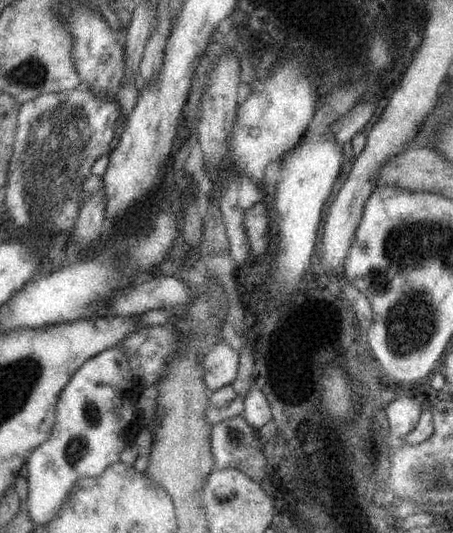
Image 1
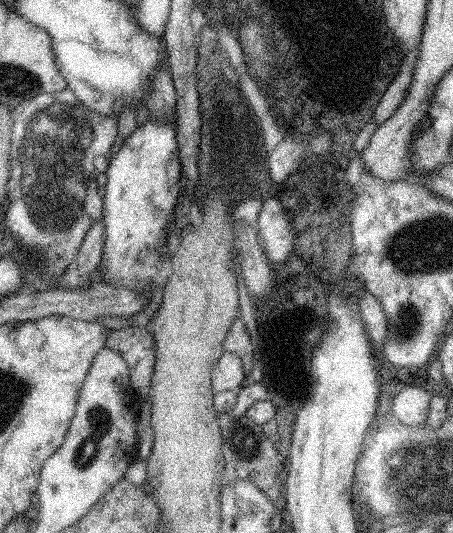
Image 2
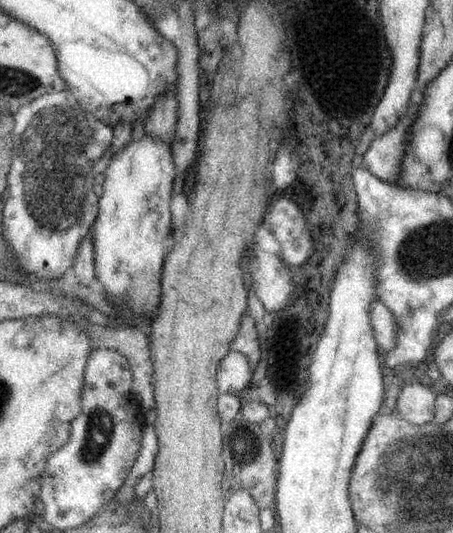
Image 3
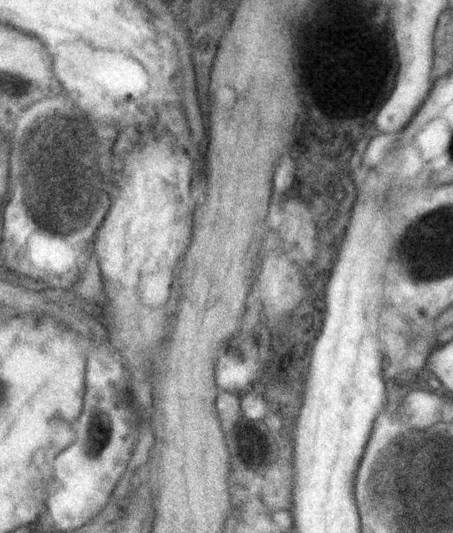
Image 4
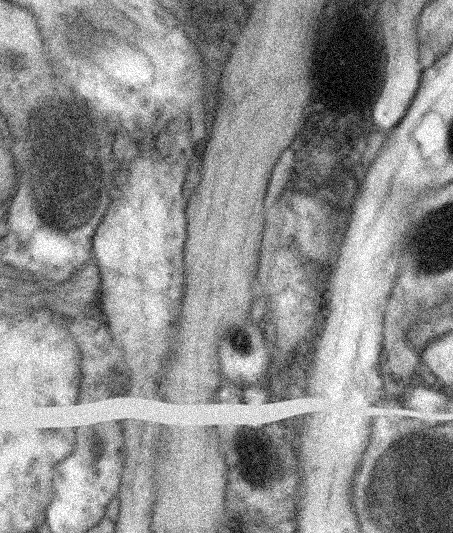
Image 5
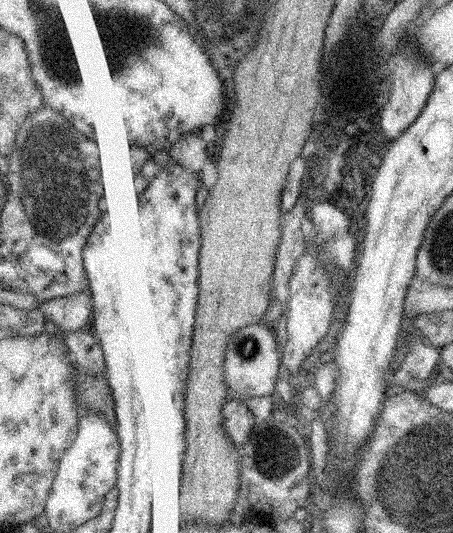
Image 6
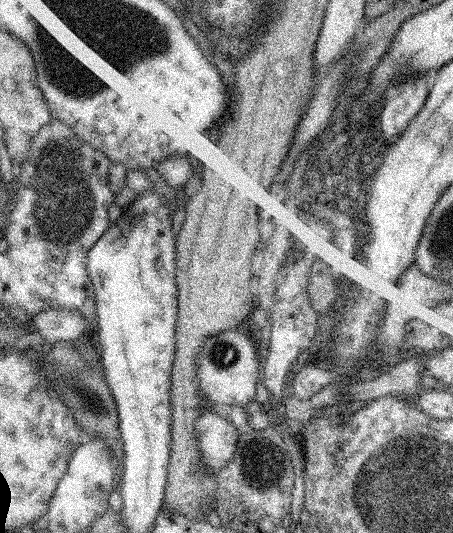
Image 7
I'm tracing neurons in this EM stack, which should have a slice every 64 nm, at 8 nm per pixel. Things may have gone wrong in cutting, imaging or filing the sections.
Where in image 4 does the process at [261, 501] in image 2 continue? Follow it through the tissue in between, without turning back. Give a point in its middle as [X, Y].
[251, 521]

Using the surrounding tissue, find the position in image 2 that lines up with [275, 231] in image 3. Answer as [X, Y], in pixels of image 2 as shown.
[271, 231]

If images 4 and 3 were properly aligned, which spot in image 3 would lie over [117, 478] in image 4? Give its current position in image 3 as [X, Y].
[121, 484]

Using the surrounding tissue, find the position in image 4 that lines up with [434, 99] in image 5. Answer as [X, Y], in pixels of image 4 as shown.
[444, 105]

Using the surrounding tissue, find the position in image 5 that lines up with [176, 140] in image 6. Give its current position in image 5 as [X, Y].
[165, 138]

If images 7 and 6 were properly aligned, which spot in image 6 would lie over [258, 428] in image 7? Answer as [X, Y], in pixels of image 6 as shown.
[275, 419]

